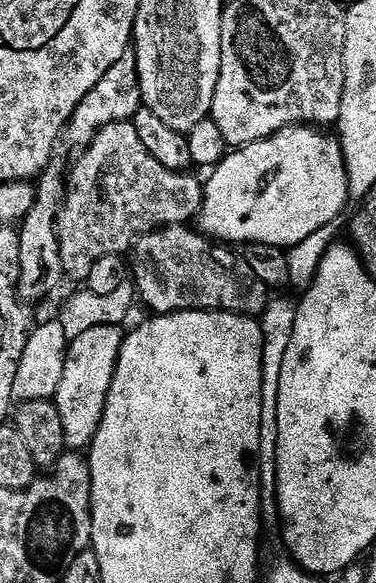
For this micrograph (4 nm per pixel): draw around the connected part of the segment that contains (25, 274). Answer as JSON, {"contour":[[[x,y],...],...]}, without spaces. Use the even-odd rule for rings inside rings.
{"contour":[[[129,51],[122,55],[122,59],[118,59],[118,63],[114,63],[114,67],[110,67],[110,71],[106,71],[106,75],[102,75],[94,91],[90,91],[90,95],[86,95],[86,99],[78,103],[74,115],[64,128],[63,144],[58,149],[59,155],[53,156],[47,169],[38,178],[34,207],[30,207],[30,211],[18,225],[20,278],[16,289],[20,293],[20,300],[37,303],[36,301],[42,300],[43,297],[50,296],[59,287],[60,281],[65,280],[56,234],[56,217],[64,205],[66,192],[66,165],[64,169],[64,161],[60,156],[71,158],[77,152],[76,145],[87,147],[96,138],[96,132],[99,129],[106,127],[111,121],[131,121],[140,108],[142,108],[142,102],[140,80],[136,70],[136,54]]]}

